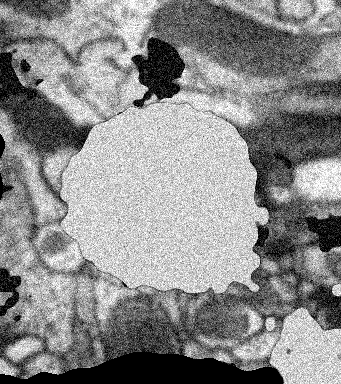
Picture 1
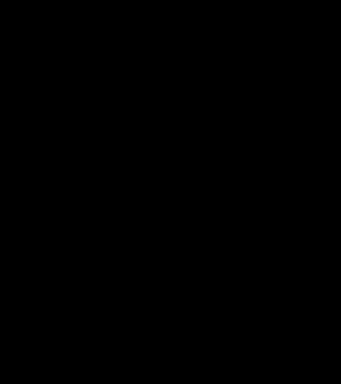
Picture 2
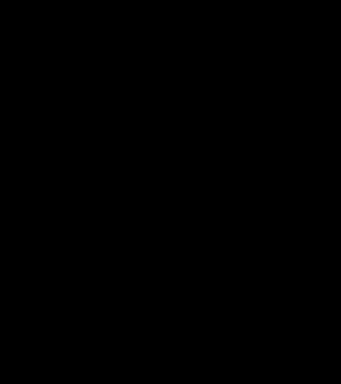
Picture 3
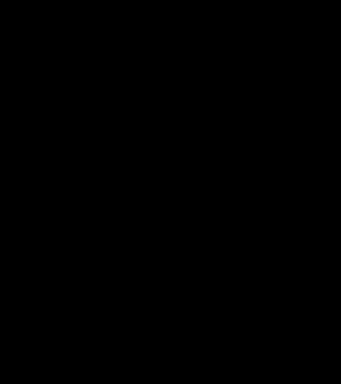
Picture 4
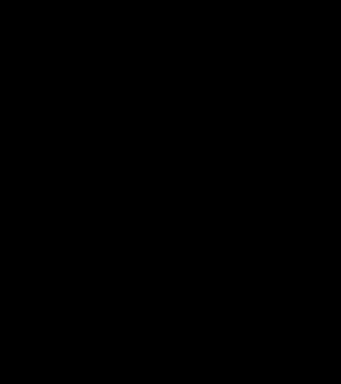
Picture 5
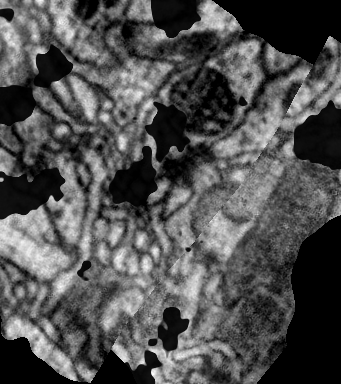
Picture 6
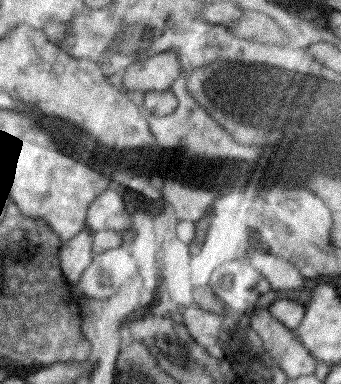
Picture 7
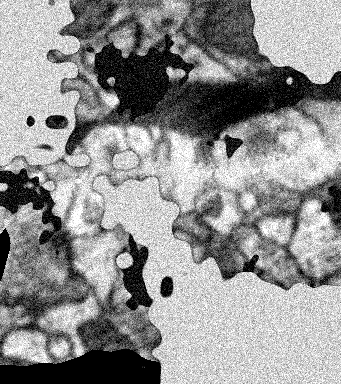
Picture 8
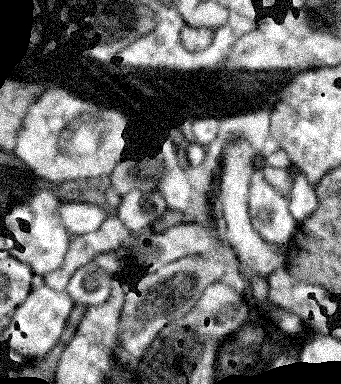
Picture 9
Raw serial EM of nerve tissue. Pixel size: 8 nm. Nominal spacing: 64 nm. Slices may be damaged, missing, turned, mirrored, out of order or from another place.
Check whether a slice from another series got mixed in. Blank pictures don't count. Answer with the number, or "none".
6

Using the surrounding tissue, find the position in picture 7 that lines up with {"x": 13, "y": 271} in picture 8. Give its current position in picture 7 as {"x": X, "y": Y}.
{"x": 21, "y": 321}

